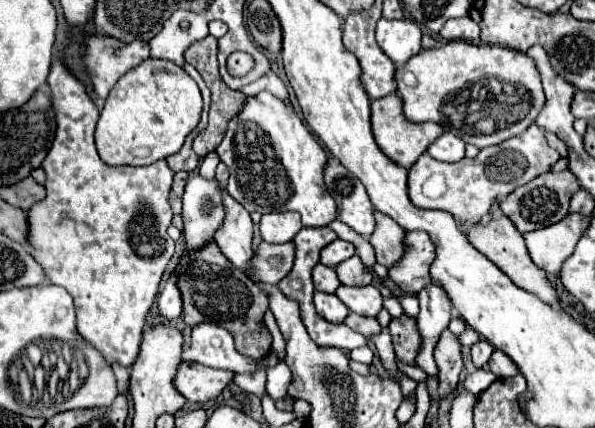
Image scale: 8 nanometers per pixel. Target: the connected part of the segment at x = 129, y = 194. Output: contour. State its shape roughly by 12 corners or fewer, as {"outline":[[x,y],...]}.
{"outline":[[59,56],[33,256],[109,364],[175,252],[173,170],[105,164]]}

